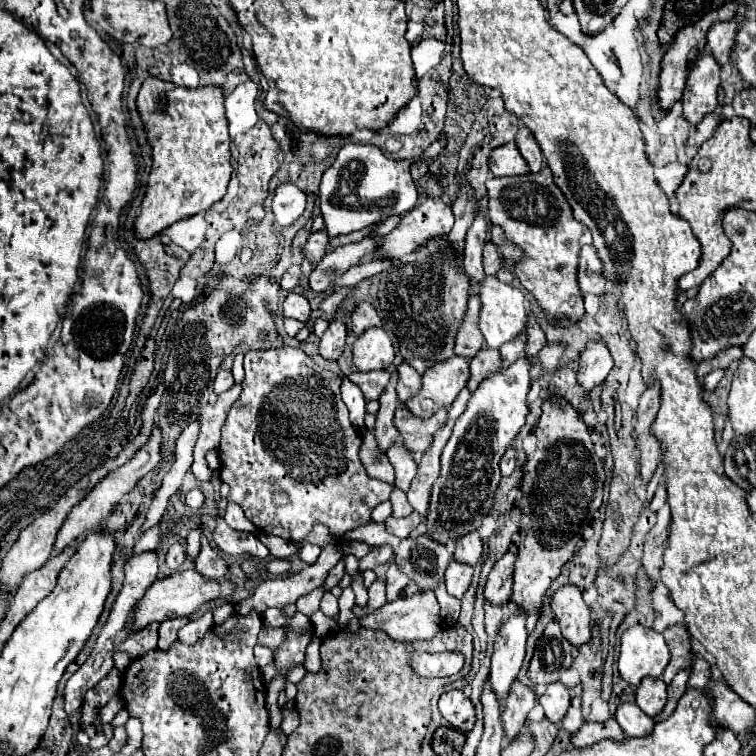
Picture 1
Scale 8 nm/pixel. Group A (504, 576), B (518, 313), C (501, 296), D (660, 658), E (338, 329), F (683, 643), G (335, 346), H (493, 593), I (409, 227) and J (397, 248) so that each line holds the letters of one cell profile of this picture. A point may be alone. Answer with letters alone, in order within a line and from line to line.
A H
B C
D
E G
F
I J

